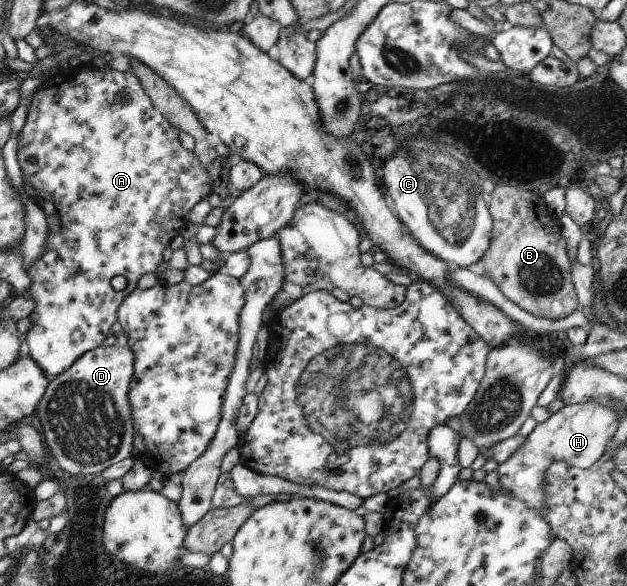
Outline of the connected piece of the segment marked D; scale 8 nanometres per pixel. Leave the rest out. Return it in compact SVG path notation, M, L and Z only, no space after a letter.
M103 344L81 355L68 370L49 380L48 389L35 411L44 429L47 449L55 468L62 468L72 475L100 474L115 463L132 458L133 428L130 389L135 375L136 355L132 349L117 345L105 347Z

